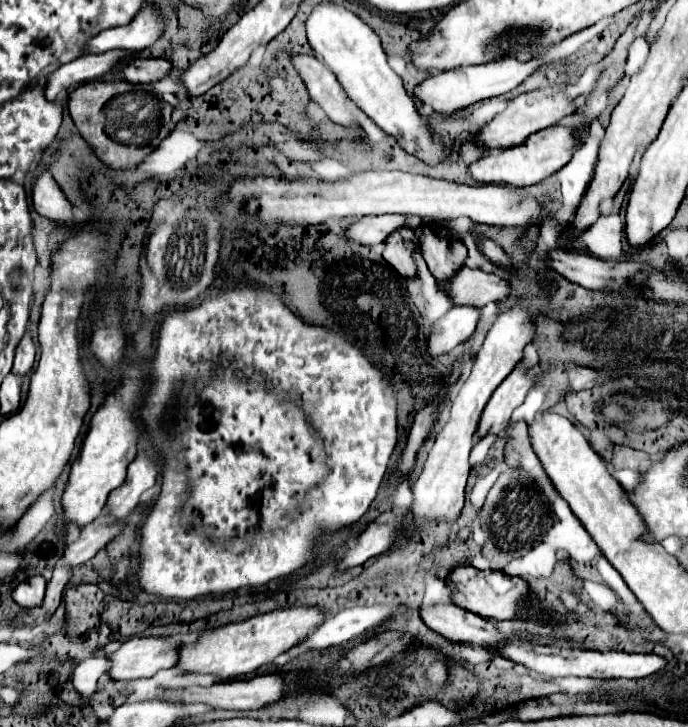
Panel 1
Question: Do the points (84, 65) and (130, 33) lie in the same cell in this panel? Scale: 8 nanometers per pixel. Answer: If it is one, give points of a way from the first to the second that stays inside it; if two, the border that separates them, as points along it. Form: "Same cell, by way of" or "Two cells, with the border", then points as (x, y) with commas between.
Two cells, with the border (82, 55), (103, 54), (103, 52), (115, 51), (118, 49), (126, 51), (136, 51), (137, 54)

